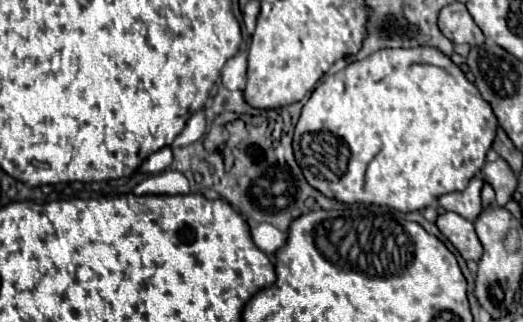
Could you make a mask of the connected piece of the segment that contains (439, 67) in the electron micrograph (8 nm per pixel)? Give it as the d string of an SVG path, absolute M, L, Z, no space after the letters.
M433 47L381 49L317 85L295 127L293 151L309 185L323 195L343 203L375 203L409 213L423 211L445 193L465 189L485 165L495 131L493 109L449 57Z

